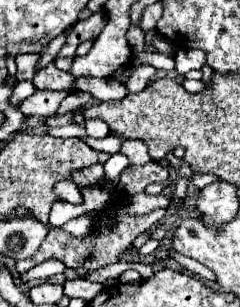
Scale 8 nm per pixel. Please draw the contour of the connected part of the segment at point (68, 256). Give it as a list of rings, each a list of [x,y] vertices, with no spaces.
[[[121,192],[121,198],[115,195],[112,200],[109,201],[108,207],[104,211],[97,213],[96,220],[96,233],[90,233],[84,237],[74,237],[70,235],[68,231],[64,229],[50,229],[50,233],[46,235],[44,243],[35,253],[34,256],[26,259],[26,261],[18,261],[16,263],[16,269],[18,273],[26,273],[28,269],[32,269],[36,263],[42,263],[46,259],[58,259],[62,261],[66,267],[72,267],[76,269],[78,277],[86,277],[90,275],[92,271],[100,269],[100,267],[106,267],[110,263],[116,263],[120,253],[124,253],[126,249],[132,247],[132,241],[146,229],[152,229],[164,215],[166,215],[166,209],[156,209],[152,213],[146,213],[146,215],[129,215],[122,211],[122,206],[127,202],[127,195]]]

